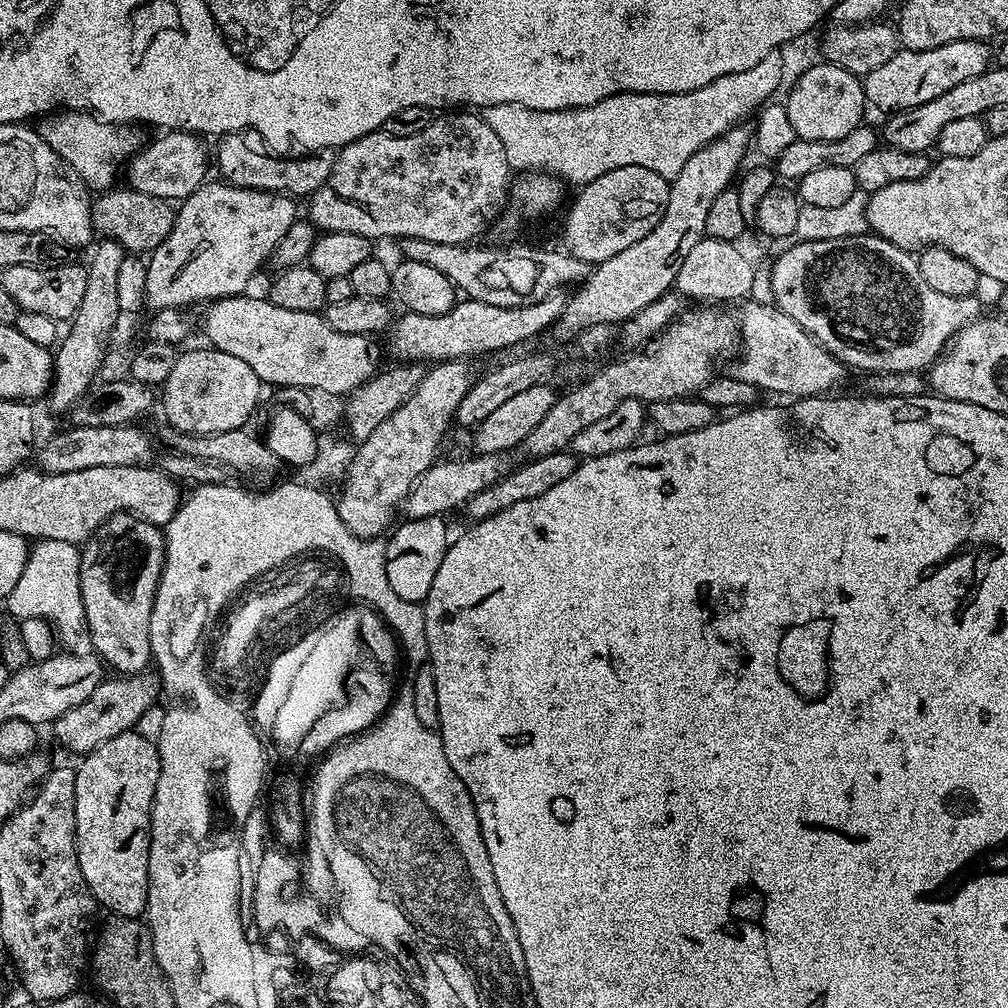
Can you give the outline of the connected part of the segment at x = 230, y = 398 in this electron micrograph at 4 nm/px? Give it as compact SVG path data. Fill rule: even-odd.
M211 346L203 347L192 348L189 352L181 351L174 362L174 370L170 370L170 378L166 378L162 386L162 404L164 400L167 427L191 436L222 434L226 430L244 428L260 400L262 381L258 374L254 374L254 370L250 370L250 366L246 366L246 362L242 362L242 358L234 358L234 354L226 354Z

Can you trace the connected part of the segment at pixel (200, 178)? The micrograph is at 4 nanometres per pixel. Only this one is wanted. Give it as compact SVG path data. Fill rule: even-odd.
M175 130L165 131L158 135L153 144L145 143L140 151L128 161L126 165L126 176L128 172L127 187L142 194L153 195L154 198L164 199L169 202L182 202L200 185L205 183L210 166L210 148L204 144L197 133L177 132Z

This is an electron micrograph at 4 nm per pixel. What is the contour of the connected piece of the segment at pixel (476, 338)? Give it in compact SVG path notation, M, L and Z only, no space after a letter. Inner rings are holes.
M553 294L532 305L490 306L489 303L461 299L446 314L427 316L405 311L393 319L387 333L388 352L396 362L439 362L468 360L487 352L500 352L524 344L536 335L547 333L564 309L565 297Z

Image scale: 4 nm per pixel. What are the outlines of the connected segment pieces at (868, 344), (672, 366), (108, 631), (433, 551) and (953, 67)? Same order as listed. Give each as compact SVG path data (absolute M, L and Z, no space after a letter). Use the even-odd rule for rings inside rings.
M865 234L863 236L847 236L846 238L830 238L829 240L811 240L801 244L792 242L789 245L789 248L772 264L773 298L771 297L771 299L774 301L775 307L781 308L787 316L794 318L794 322L798 322L798 326L802 326L802 330L806 334L810 334L849 369L861 368L864 374L927 370L940 357L941 352L947 348L949 340L981 315L979 299L976 296L950 298L950 294L938 294L938 290L932 289L926 282L926 278L922 278L922 270L918 270L917 257L913 253L905 252L904 249L886 242L878 235Z
M696 307L698 308L693 312L681 311L675 320L671 320L661 332L647 341L642 350L632 350L629 356L624 356L621 360L598 369L589 380L582 381L577 388L572 388L569 392L561 391L554 406L550 406L550 411L546 413L546 418L542 418L542 422L538 422L538 426L534 426L531 434L524 439L523 451L528 451L528 456L532 458L565 451L579 432L586 430L586 426L592 425L593 422L606 418L606 414L611 414L618 407L618 402L627 400L651 402L695 397L700 389L705 388L712 381L714 369L711 368L711 364L712 360L720 356L720 340L735 341L738 336L738 324L735 319L724 320L720 324L720 312L716 309L719 307Z
M117 514L100 526L80 554L80 589L84 606L86 636L92 639L91 651L113 673L135 676L153 663L150 646L150 614L164 569L165 533L157 525L141 520L136 514Z
M444 516L405 519L404 524L397 523L391 529L384 545L386 578L394 589L394 594L398 594L398 598L406 598L406 602L415 604L427 600L430 586L434 586L434 577L438 574L438 566L442 566L442 558L448 552L450 543L450 535L448 536L448 528L444 522Z
M963 40L938 46L934 50L896 52L890 62L878 66L878 70L870 70L870 74L863 77L864 99L871 107L873 104L881 108L884 114L905 112L908 108L922 106L922 102L930 102L930 98L946 94L946 90L958 86L958 82L966 82L966 78L974 78L974 74L985 72L994 60L988 47L983 40Z

